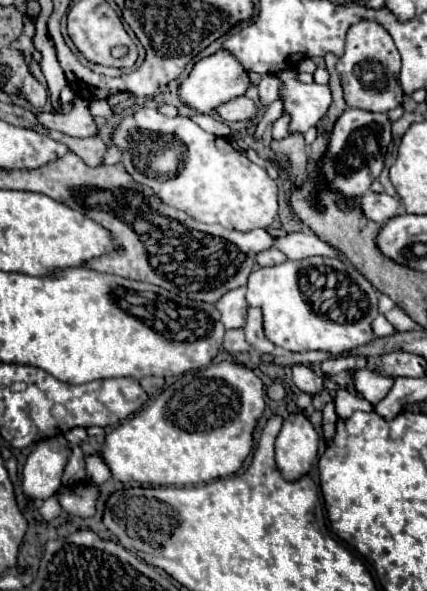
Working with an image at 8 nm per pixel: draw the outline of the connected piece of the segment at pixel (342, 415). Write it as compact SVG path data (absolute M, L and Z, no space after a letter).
M341 389L341 391L337 393L337 397L335 397L335 409L337 409L337 417L345 421L345 419L351 417L357 409L373 409L373 405L371 405L369 401L365 401L363 397L353 395L353 393Z

